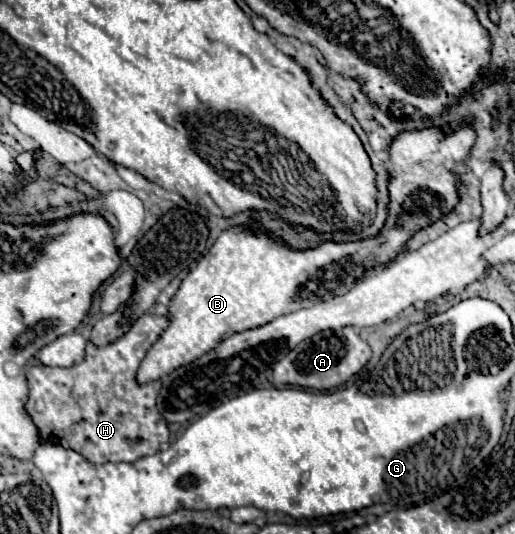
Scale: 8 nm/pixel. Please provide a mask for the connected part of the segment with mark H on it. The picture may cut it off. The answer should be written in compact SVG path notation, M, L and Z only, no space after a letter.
M146 313L120 341L104 349L88 343L86 359L80 365L70 369L28 367L26 379L30 397L26 411L38 425L40 437L48 443L74 449L96 465L108 461L138 461L146 455L154 455L160 443L170 441L168 421L156 407L162 381L138 383L136 379L142 359L160 339L168 323L168 315Z

